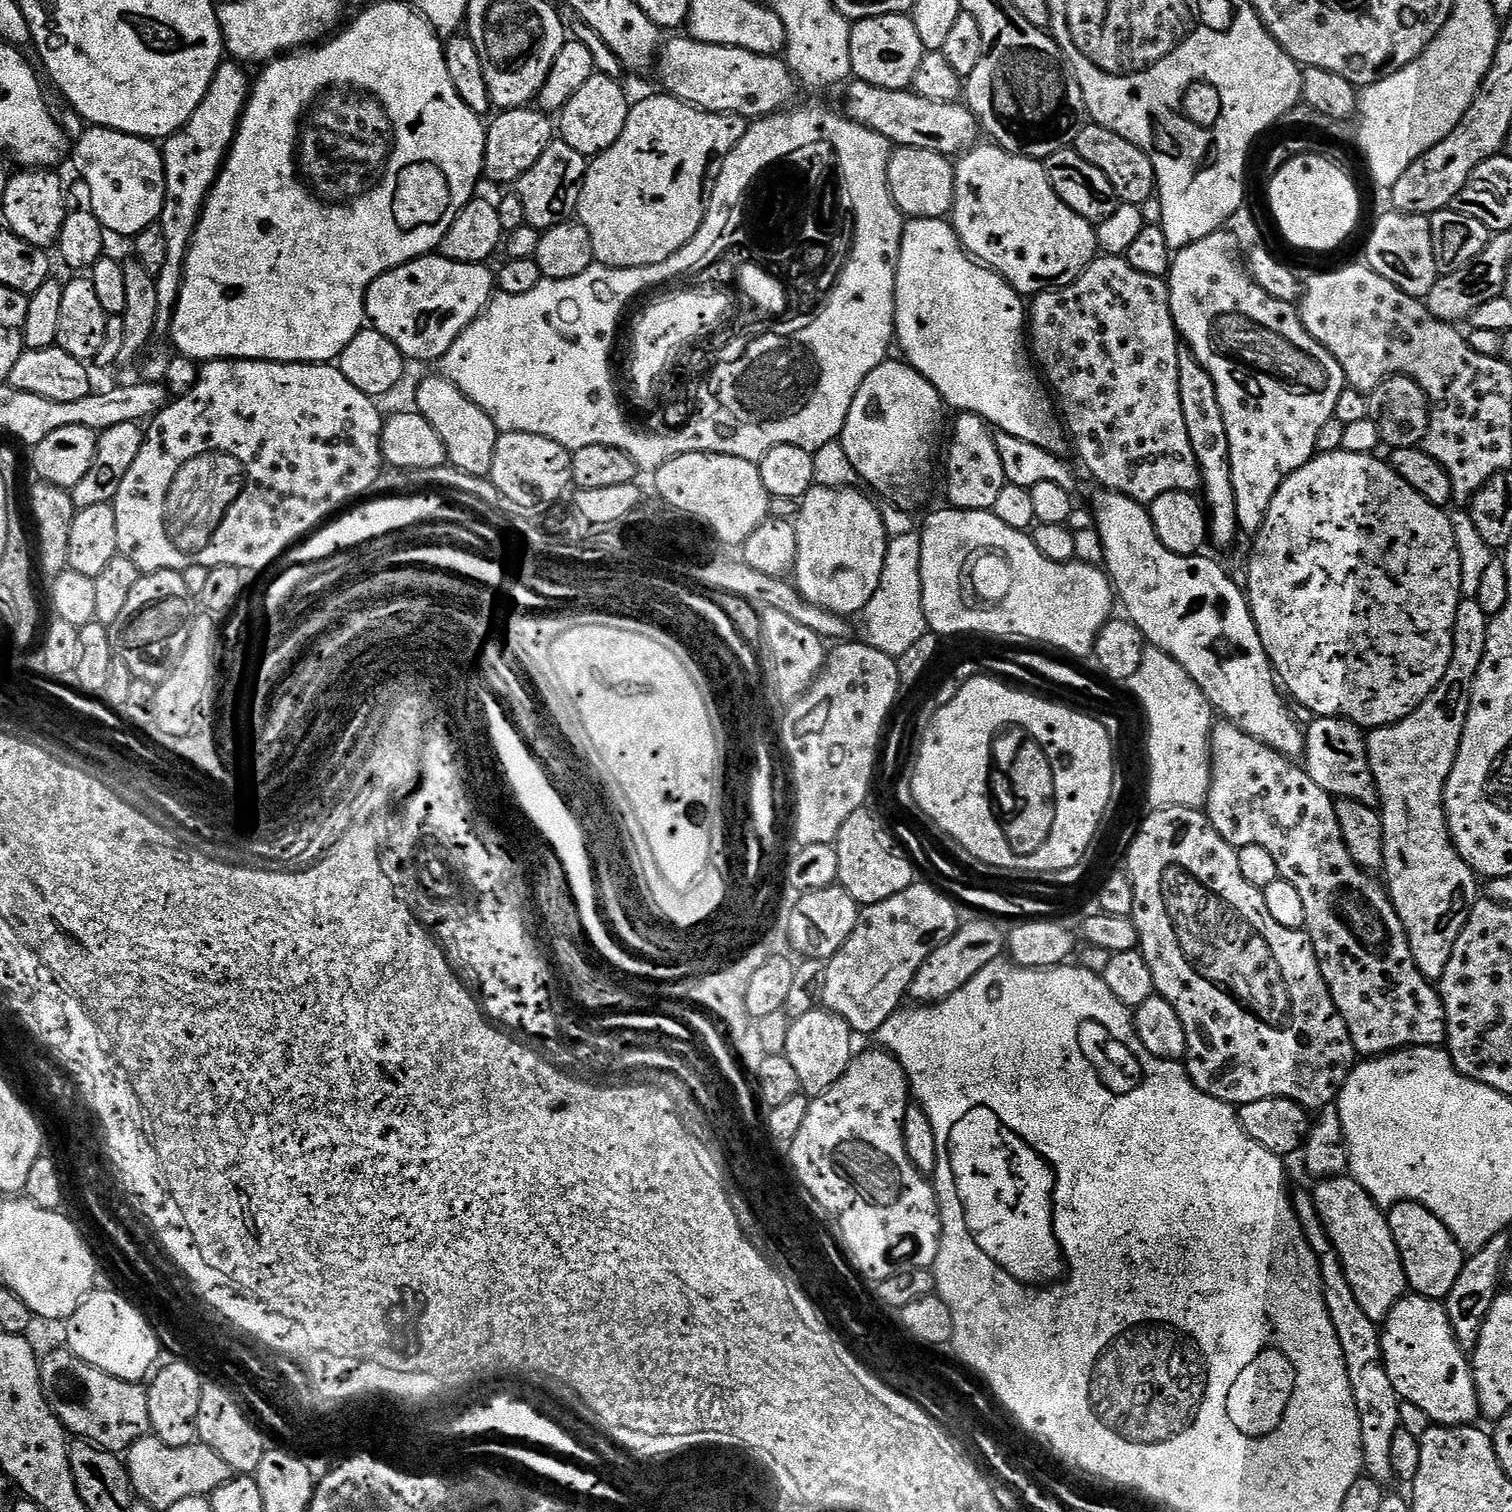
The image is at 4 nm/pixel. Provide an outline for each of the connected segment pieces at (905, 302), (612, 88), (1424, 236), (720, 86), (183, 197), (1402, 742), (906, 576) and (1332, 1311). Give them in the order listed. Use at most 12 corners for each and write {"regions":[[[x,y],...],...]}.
{"regions":[[[947,219],[904,225],[903,359],[957,413],[1063,453],[1026,300]],[[595,74],[558,112],[558,136],[601,156],[622,134],[623,83]],[[1387,210],[1366,263],[1417,298],[1434,290],[1430,219]],[[691,38],[658,56],[667,95],[771,116],[798,81],[779,55]],[[221,63],[190,122],[163,141],[168,253],[157,333],[248,105],[250,79]],[[1454,618],[1450,666],[1366,736],[1382,876],[1414,966],[1439,982],[1478,899],[1448,832],[1490,618]],[[919,531],[889,539],[862,619],[893,658],[930,631]],[[1293,1191],[1320,1267],[1348,1390],[1363,1471],[1388,1486],[1401,1399],[1380,1328],[1366,1318],[1322,1226],[1315,1195]]]}

